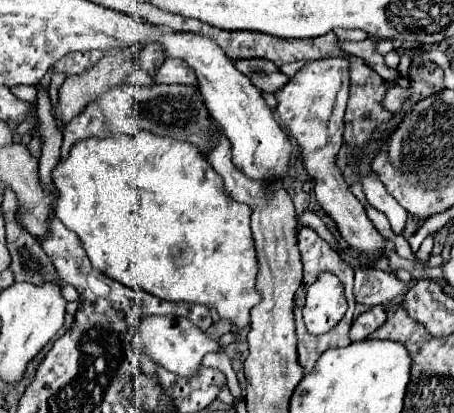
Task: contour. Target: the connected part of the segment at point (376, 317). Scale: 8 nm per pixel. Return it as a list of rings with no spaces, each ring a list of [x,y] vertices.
[[[380,305],[370,307],[368,311],[364,311],[362,315],[358,315],[354,319],[354,323],[352,323],[350,331],[348,331],[348,337],[352,341],[362,341],[362,339],[366,339],[366,335],[376,331],[384,323],[384,319],[386,319],[386,313],[384,313],[384,309]]]

